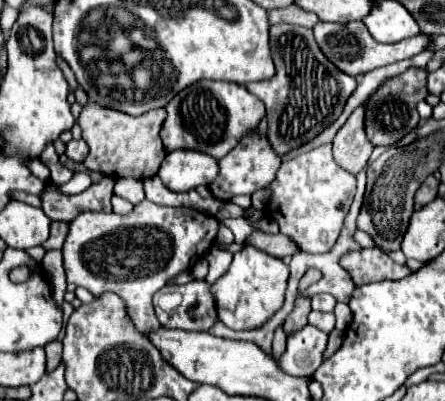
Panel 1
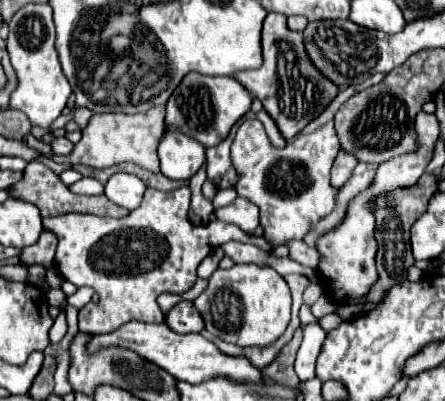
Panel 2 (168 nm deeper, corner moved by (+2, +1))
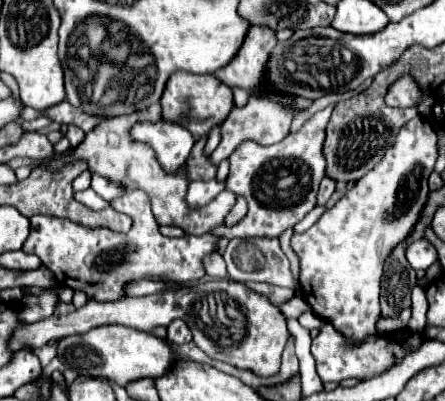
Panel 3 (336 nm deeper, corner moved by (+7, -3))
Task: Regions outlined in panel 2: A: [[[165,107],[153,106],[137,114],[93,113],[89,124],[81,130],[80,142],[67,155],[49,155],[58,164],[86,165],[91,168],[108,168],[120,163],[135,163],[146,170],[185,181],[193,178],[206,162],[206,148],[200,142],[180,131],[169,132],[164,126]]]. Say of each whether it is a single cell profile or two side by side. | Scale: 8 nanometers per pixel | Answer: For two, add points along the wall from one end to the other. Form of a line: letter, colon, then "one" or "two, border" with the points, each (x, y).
A: two, border (165, 129), (156, 148), (158, 165), (161, 172)

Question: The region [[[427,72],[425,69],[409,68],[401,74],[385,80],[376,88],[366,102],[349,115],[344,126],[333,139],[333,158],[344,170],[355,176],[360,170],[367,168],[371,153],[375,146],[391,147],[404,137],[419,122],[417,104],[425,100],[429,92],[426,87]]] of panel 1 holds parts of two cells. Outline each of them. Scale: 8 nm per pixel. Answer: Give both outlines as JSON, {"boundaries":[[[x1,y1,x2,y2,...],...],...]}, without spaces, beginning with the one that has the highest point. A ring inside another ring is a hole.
{"boundaries":[[[409,68,401,74,385,80,365,102,365,134,372,146,391,147,404,137,419,122,417,104,425,100,429,92,426,87,425,69]],[[362,102,335,135,333,158,340,167,356,176,367,168,374,148,365,134,365,102]]]}

